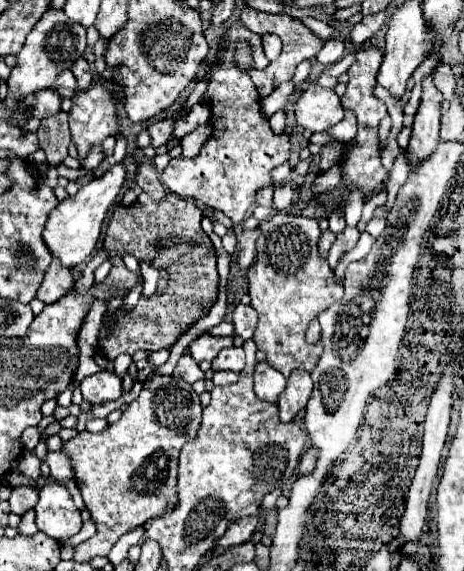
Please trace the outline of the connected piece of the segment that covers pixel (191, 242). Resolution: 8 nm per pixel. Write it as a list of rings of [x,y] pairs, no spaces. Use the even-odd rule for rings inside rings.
[[[140,193],[134,205],[116,205],[106,229],[106,237],[104,237],[104,247],[108,251],[108,257],[116,257],[122,255],[124,251],[132,253],[138,261],[148,261],[150,265],[154,265],[156,269],[166,267],[170,273],[170,283],[166,287],[166,293],[158,295],[154,293],[150,299],[140,299],[138,307],[130,313],[116,313],[116,331],[108,333],[102,329],[100,341],[98,341],[98,351],[102,351],[108,359],[116,359],[120,353],[128,353],[134,355],[140,349],[146,351],[158,351],[162,347],[172,347],[178,339],[178,333],[182,333],[190,323],[198,321],[202,317],[202,307],[212,307],[216,301],[216,289],[218,289],[218,273],[216,273],[216,253],[214,253],[214,245],[208,239],[208,235],[202,231],[200,227],[200,219],[202,219],[202,209],[188,199],[182,199],[174,193],[168,193],[162,201],[154,201],[150,195]]]

